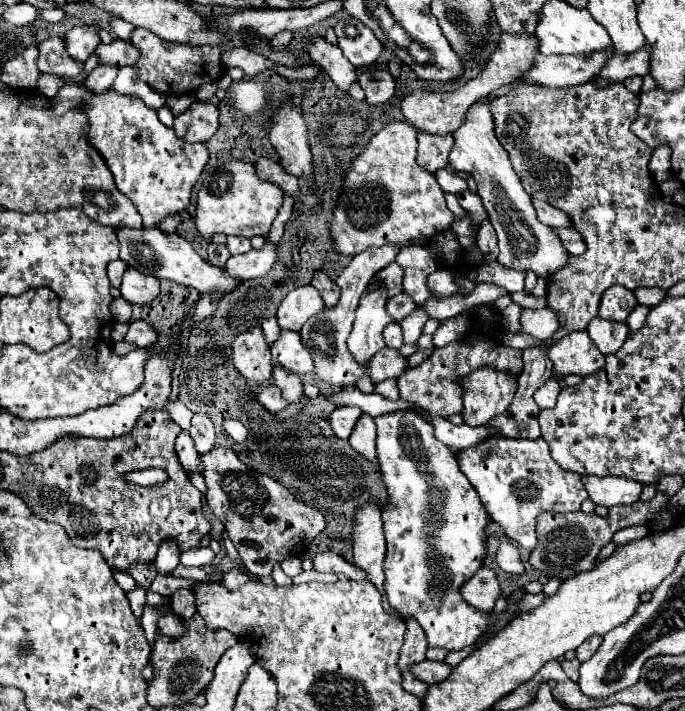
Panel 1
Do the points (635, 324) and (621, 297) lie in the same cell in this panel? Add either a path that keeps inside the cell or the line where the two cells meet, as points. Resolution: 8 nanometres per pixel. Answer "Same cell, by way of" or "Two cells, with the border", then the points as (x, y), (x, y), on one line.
Two cells, with the border (626, 323), (628, 316), (630, 316), (632, 310), (634, 310), (634, 308), (636, 308), (636, 306), (638, 306), (639, 303)

